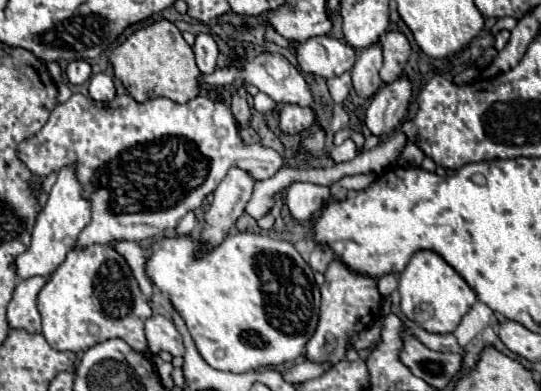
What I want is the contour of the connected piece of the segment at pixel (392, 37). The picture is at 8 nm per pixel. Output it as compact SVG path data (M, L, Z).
M387 31L381 37L381 49L383 49L383 67L379 71L379 77L383 83L393 83L401 75L409 59L411 45L403 33Z

